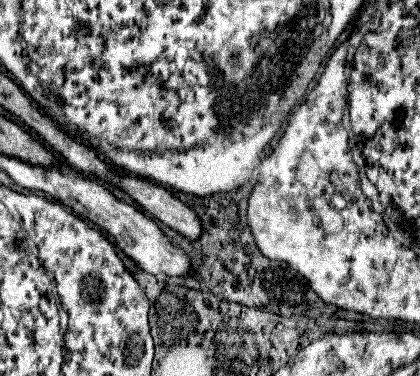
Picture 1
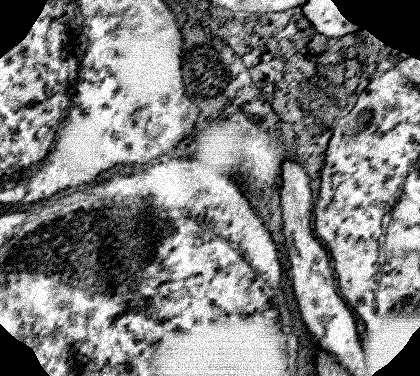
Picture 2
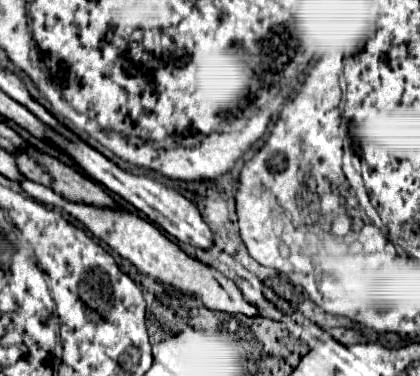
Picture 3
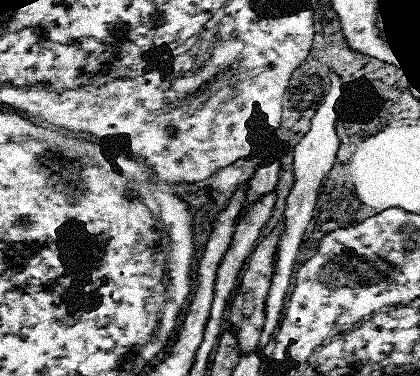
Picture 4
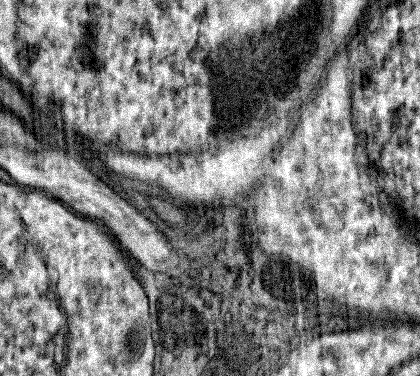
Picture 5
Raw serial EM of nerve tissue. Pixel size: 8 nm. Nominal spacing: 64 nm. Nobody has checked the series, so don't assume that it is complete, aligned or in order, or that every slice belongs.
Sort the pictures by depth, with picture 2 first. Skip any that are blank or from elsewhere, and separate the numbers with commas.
2, 5, 1, 3, 4

